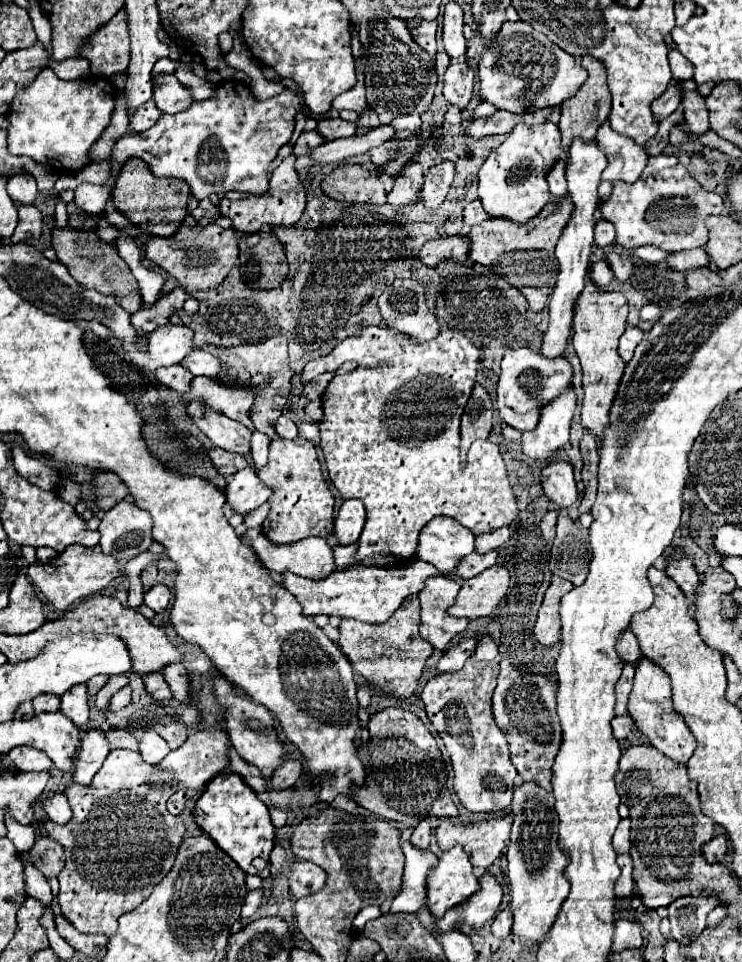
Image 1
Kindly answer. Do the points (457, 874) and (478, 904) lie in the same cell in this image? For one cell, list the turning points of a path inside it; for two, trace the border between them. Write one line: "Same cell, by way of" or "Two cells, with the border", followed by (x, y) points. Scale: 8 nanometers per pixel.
Two cells, with the border (435, 920), (444, 917), (447, 911), (462, 905), (475, 893), (479, 892), (478, 875)

